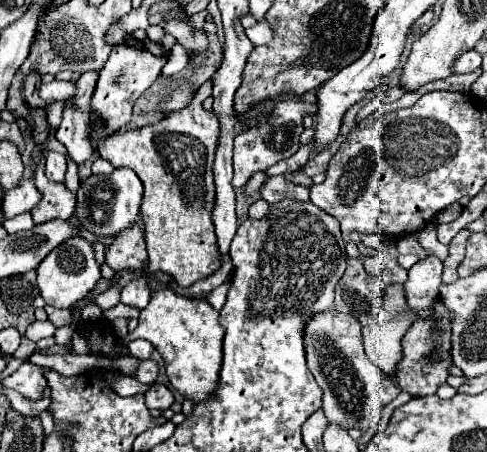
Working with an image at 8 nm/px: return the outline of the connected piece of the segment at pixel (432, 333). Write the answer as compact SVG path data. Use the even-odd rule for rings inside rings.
M438 297L438 307L430 319L414 319L410 329L402 339L402 359L396 367L396 383L402 391L412 397L432 395L448 379L448 369L452 367L450 359L450 311L446 311L442 297Z

